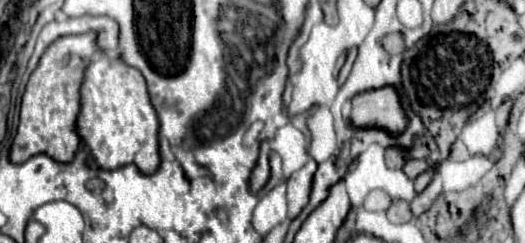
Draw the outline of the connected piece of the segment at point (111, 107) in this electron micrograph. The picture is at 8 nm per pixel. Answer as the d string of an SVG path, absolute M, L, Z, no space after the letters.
M101 54L85 72L81 86L81 112L77 120L79 136L95 162L105 170L137 164L143 174L153 174L159 164L159 118L151 104L143 74L121 58Z

